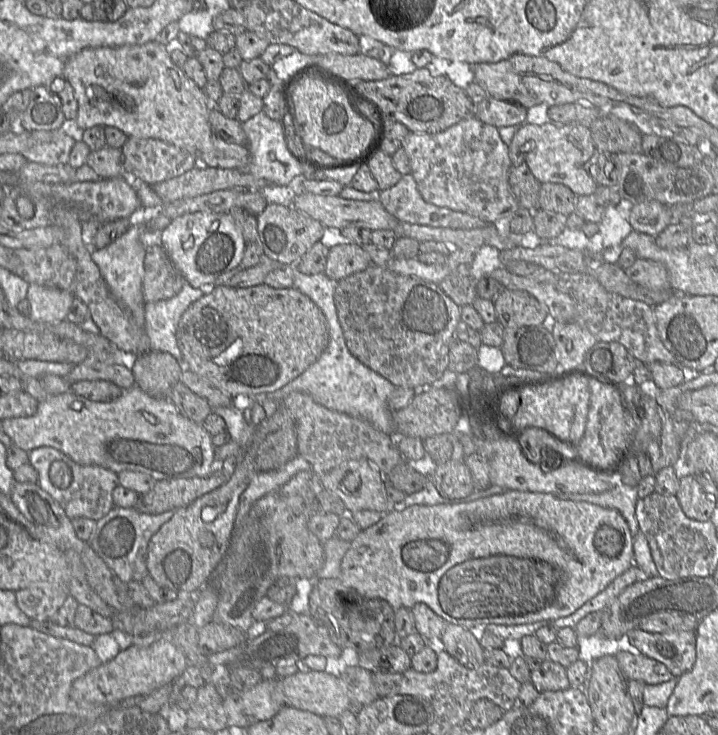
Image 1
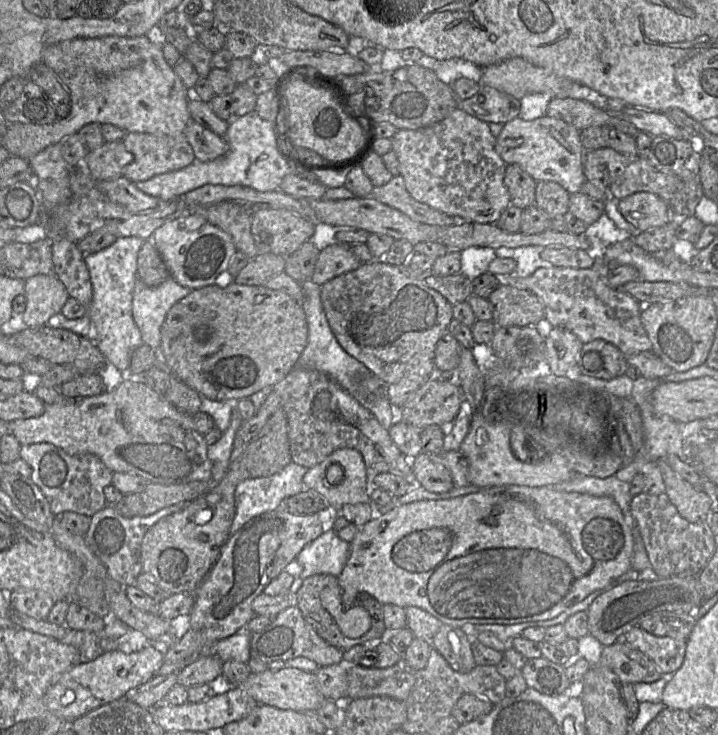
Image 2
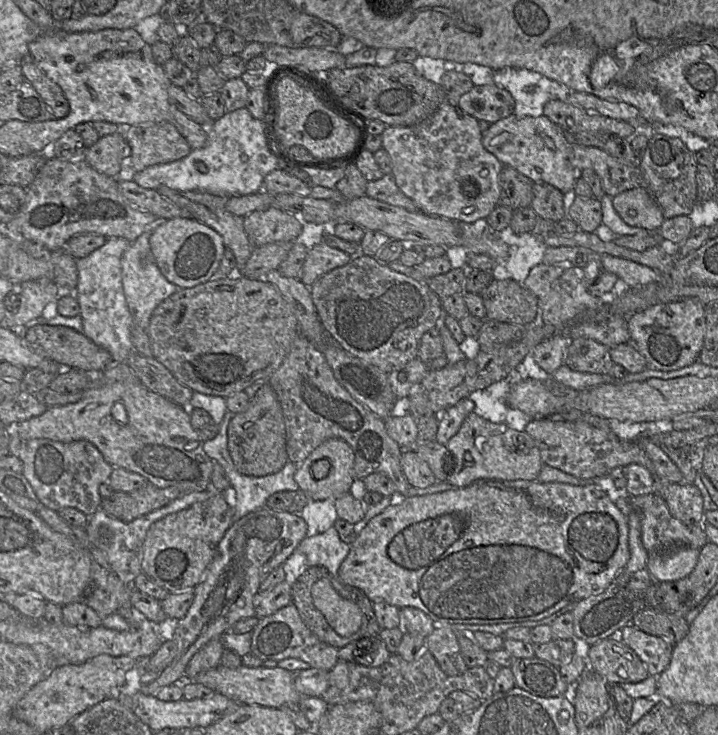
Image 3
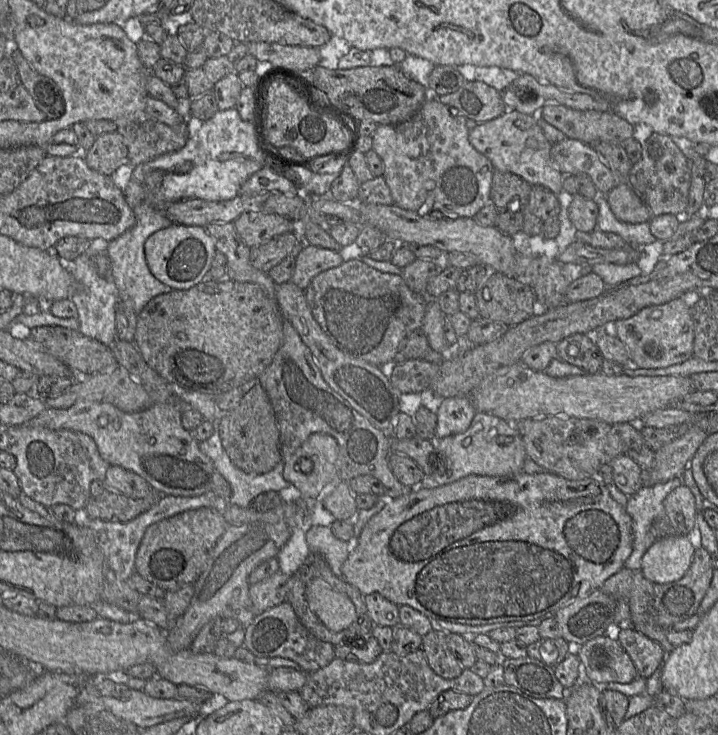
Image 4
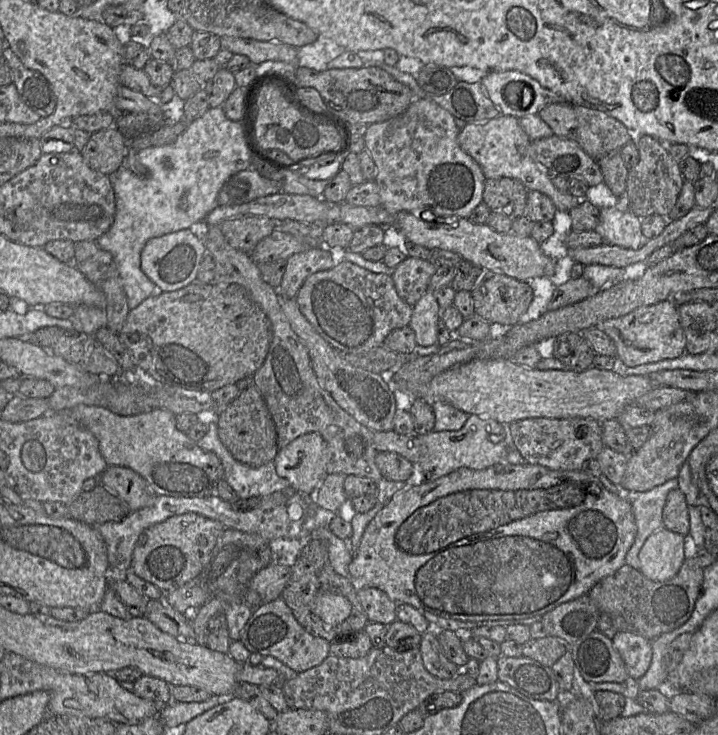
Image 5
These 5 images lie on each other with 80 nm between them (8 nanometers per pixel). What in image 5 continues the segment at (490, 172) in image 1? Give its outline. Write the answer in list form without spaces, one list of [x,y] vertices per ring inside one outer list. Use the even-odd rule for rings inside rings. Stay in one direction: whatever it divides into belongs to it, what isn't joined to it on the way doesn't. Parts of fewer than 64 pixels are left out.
[[[430,96],[415,98],[403,113],[394,118],[370,124],[364,140],[378,168],[375,182],[379,187],[381,206],[389,213],[408,211],[425,221],[446,216],[468,218],[483,201],[486,177],[480,165],[460,147],[459,132],[456,117]]]

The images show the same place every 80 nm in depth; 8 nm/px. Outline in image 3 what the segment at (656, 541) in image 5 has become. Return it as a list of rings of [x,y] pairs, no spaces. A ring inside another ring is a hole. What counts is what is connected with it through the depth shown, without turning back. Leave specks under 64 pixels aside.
[[[688,546],[650,553],[646,568],[654,581],[676,581],[695,567],[699,549]]]

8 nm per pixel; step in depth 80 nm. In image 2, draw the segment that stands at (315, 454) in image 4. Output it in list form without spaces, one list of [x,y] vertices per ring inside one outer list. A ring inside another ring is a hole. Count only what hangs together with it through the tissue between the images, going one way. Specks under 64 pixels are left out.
[[[340,448],[332,452],[323,462],[307,469],[303,477],[306,489],[321,494],[338,511],[345,504],[369,502],[370,481],[362,455],[352,448]]]

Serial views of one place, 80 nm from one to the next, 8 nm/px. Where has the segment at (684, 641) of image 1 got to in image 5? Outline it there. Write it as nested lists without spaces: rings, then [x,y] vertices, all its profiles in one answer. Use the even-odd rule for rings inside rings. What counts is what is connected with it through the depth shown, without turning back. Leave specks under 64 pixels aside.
[[[628,631],[615,632],[611,640],[624,661],[629,679],[638,681],[651,663],[651,640]]]

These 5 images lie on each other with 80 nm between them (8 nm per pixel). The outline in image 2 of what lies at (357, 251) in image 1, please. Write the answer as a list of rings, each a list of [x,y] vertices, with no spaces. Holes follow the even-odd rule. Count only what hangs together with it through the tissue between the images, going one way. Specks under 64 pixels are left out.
[[[336,243],[320,250],[311,280],[321,286],[325,282],[353,271],[361,261],[347,248],[345,243]]]

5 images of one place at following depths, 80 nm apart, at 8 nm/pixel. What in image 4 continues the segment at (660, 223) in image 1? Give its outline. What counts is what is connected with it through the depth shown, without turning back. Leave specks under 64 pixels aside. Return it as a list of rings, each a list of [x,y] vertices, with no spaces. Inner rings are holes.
[[[620,184],[607,193],[607,200],[614,215],[626,223],[649,222],[653,217],[649,208],[629,184]]]

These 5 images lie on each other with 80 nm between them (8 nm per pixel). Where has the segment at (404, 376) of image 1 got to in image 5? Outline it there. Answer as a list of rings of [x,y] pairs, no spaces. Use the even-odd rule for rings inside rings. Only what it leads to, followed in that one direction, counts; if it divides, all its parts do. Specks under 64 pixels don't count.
[[[348,261],[307,277],[295,300],[315,330],[340,353],[359,354],[383,346],[385,338],[392,330],[409,325],[413,312],[413,306],[398,295],[391,275],[375,273]]]

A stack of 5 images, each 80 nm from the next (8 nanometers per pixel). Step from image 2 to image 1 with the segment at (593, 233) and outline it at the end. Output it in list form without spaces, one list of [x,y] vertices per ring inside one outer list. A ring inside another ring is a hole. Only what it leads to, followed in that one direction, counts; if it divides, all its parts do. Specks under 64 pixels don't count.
[[[621,199],[617,205],[605,206],[599,224],[599,231],[589,237],[586,252],[593,260],[604,260],[616,264],[624,248],[622,241],[633,231],[629,222],[633,203],[628,199]]]

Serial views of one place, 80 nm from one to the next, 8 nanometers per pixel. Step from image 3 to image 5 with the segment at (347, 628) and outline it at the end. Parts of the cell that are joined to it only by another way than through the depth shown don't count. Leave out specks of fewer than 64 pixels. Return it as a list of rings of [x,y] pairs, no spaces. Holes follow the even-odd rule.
[[[318,589],[311,611],[323,622],[337,625],[343,622],[351,613],[351,604],[343,596]]]

